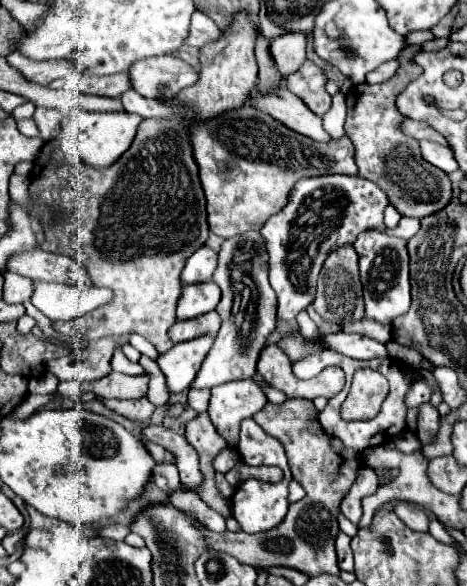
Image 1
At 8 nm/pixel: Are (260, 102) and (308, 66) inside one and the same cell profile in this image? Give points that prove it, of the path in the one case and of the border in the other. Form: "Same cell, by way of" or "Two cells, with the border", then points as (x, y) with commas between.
Two cells, with the border (285, 84), (294, 95), (299, 96), (305, 102), (311, 112), (322, 117)

